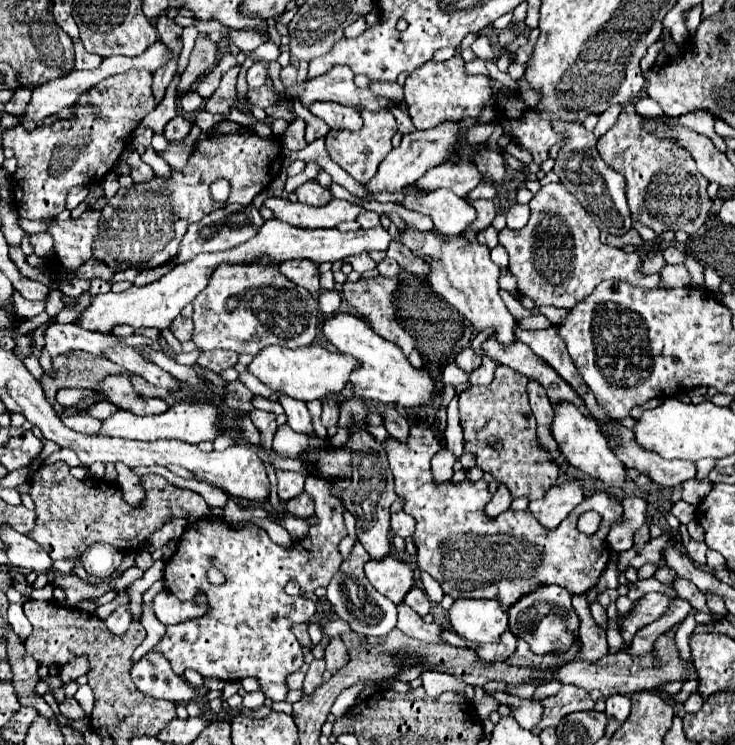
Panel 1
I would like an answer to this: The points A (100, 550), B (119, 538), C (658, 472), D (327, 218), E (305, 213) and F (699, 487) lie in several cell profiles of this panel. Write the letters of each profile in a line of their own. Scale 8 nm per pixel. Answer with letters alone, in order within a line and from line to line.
A
B
C
D E
F

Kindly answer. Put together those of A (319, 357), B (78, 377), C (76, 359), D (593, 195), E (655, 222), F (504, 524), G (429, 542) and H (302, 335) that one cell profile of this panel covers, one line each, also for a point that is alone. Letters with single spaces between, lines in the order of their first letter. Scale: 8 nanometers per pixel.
A
B C
D
E
F G
H

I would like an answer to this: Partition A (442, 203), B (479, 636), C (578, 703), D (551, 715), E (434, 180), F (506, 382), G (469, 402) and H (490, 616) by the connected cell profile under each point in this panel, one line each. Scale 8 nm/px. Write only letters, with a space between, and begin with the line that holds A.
A
B H
C D
E
F G

